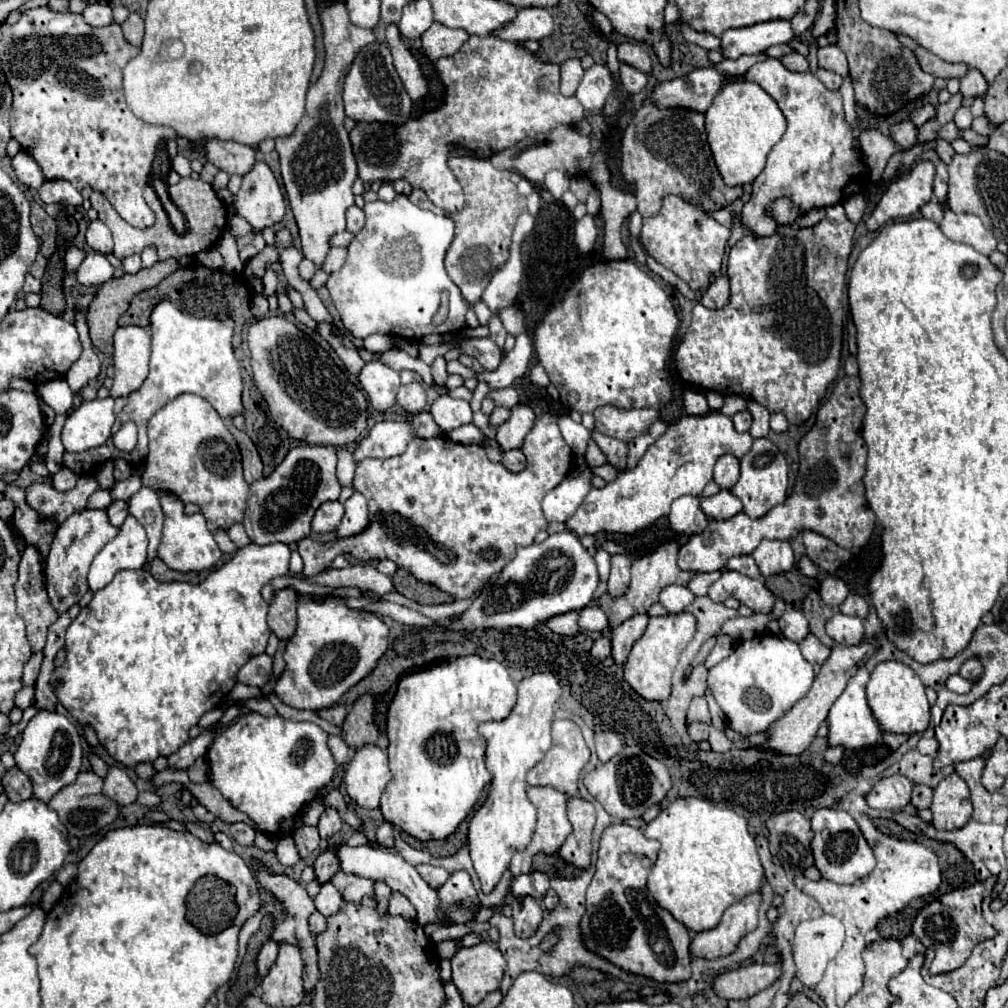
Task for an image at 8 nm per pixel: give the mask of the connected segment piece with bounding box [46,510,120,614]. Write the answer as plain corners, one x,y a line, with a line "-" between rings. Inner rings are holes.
80,510
66,518
54,536
48,560
46,560
46,590
48,598
58,614
64,614
70,606
88,592
88,570
94,556
120,532
120,528
108,522
108,510

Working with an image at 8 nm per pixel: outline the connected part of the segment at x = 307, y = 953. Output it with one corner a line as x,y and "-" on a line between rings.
260,868
260,870
258,870
258,882
260,882
268,892
272,892
272,894
284,904
286,916
284,916
282,924
278,924
278,926
274,928
272,940
274,940
274,942
288,942
288,944
298,946
298,950
302,952
304,964
306,964
306,966
304,966
304,990
310,992
310,990
314,990
314,986
316,986
316,982
318,982
318,976
320,976
320,972
318,972
318,956
316,956
314,936
312,936
312,932
308,930
308,916
316,910
316,906
314,906
312,898
308,896
306,888
300,886
298,882
294,882
290,876
270,874
270,872
266,872
264,868

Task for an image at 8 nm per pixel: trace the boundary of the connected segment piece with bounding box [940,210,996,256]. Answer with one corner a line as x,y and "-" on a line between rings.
946,210
940,230
946,238
968,244
986,256
996,250
996,238
992,230
988,230
976,214
954,214
952,210

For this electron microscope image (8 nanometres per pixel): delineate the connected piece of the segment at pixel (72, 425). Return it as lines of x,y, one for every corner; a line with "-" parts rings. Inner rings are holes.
108,396
104,400
92,400
92,402
82,402
78,410
74,410
62,428
62,444
66,452
84,452
88,448
102,446
110,436
112,436
112,424
114,424
114,412
112,412
114,400

